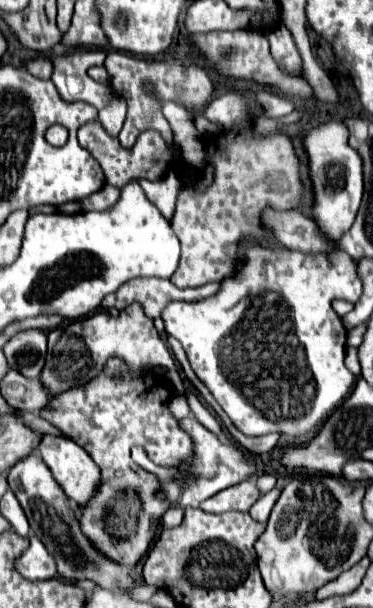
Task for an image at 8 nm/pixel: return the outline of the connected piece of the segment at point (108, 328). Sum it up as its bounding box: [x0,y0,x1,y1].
[39,304,184,396]

